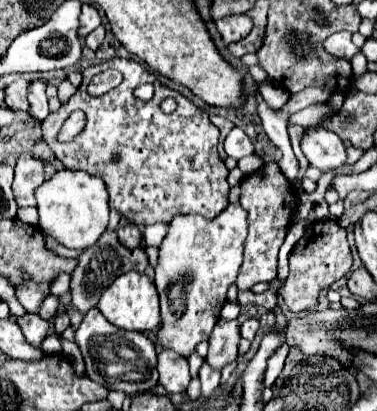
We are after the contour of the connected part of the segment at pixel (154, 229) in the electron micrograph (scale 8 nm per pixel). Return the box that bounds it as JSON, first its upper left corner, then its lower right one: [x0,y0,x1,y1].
[144,223,168,247]

